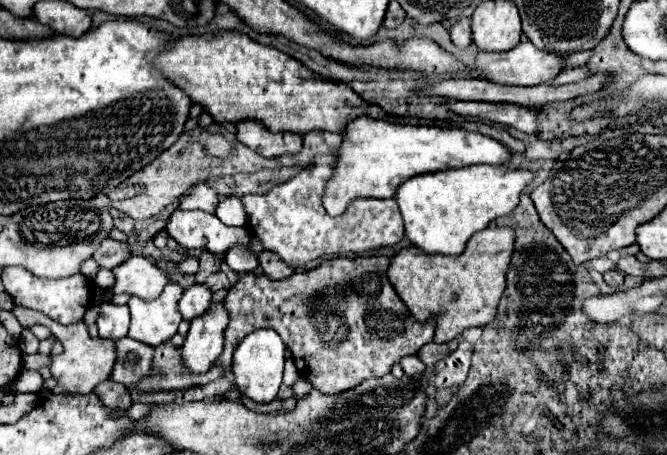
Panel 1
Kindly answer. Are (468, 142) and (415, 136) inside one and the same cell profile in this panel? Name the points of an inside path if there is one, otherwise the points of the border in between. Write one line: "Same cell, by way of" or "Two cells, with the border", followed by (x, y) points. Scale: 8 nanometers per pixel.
Same cell, by way of (472, 141), (475, 150), (416, 146)

